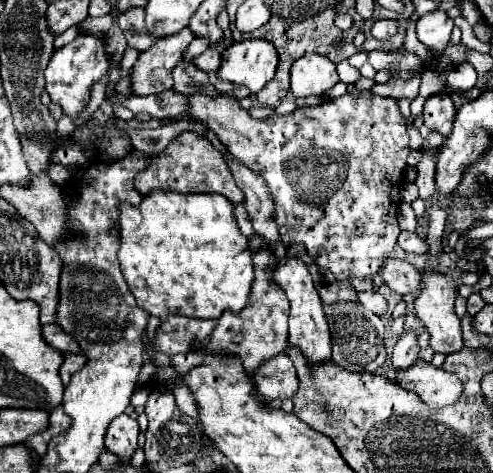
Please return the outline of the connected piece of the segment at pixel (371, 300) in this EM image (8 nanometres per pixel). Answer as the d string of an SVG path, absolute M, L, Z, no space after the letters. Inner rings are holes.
M369 290L369 292L359 292L359 302L369 308L371 312L375 312L377 316L383 316L387 312L387 300L375 292L375 290Z

